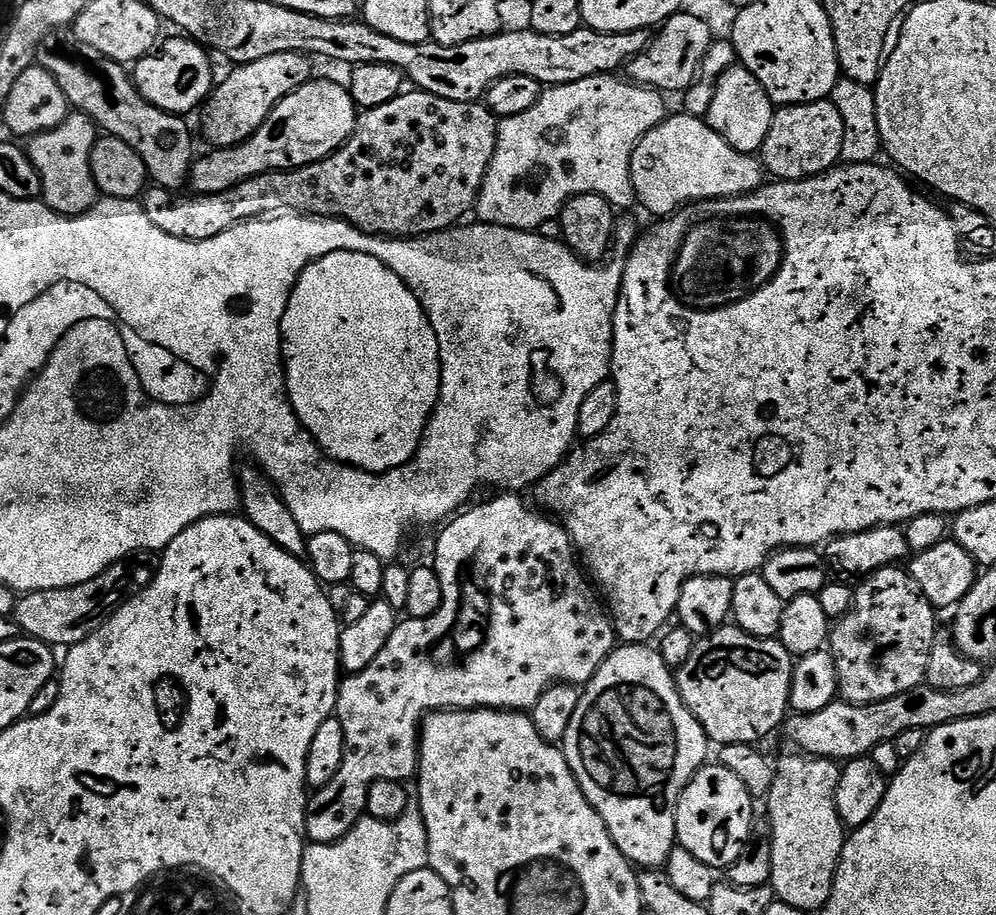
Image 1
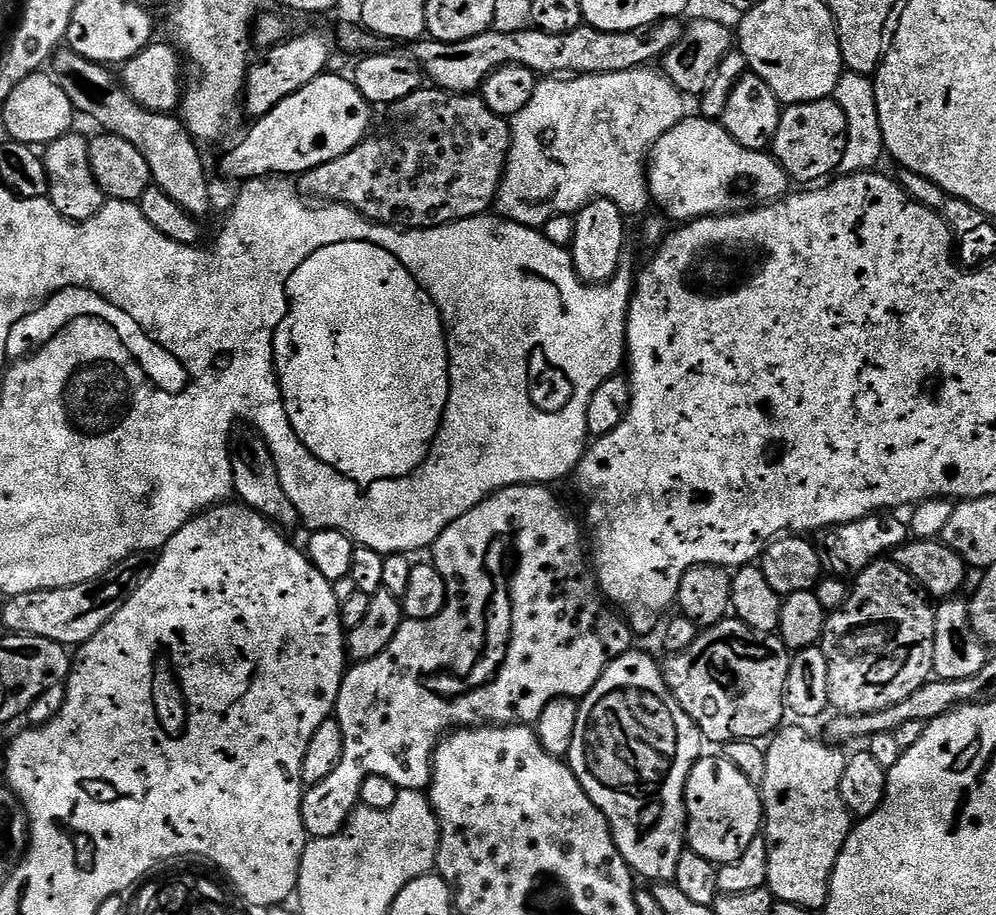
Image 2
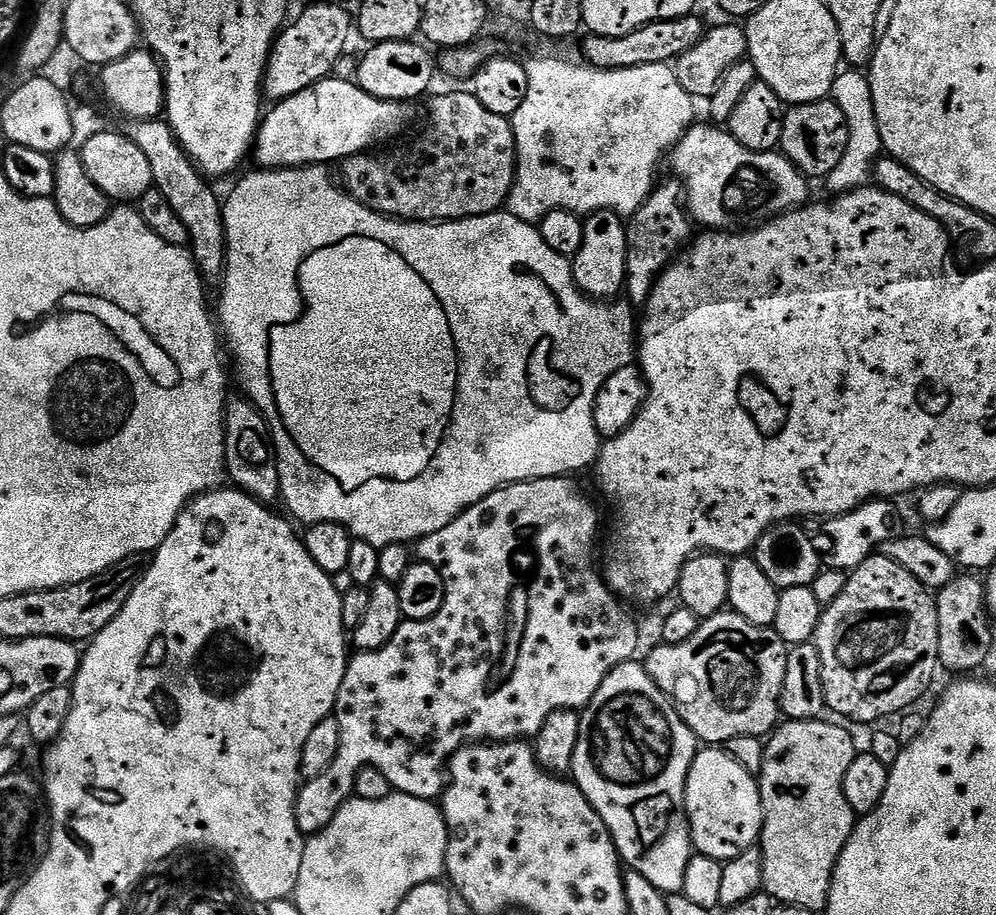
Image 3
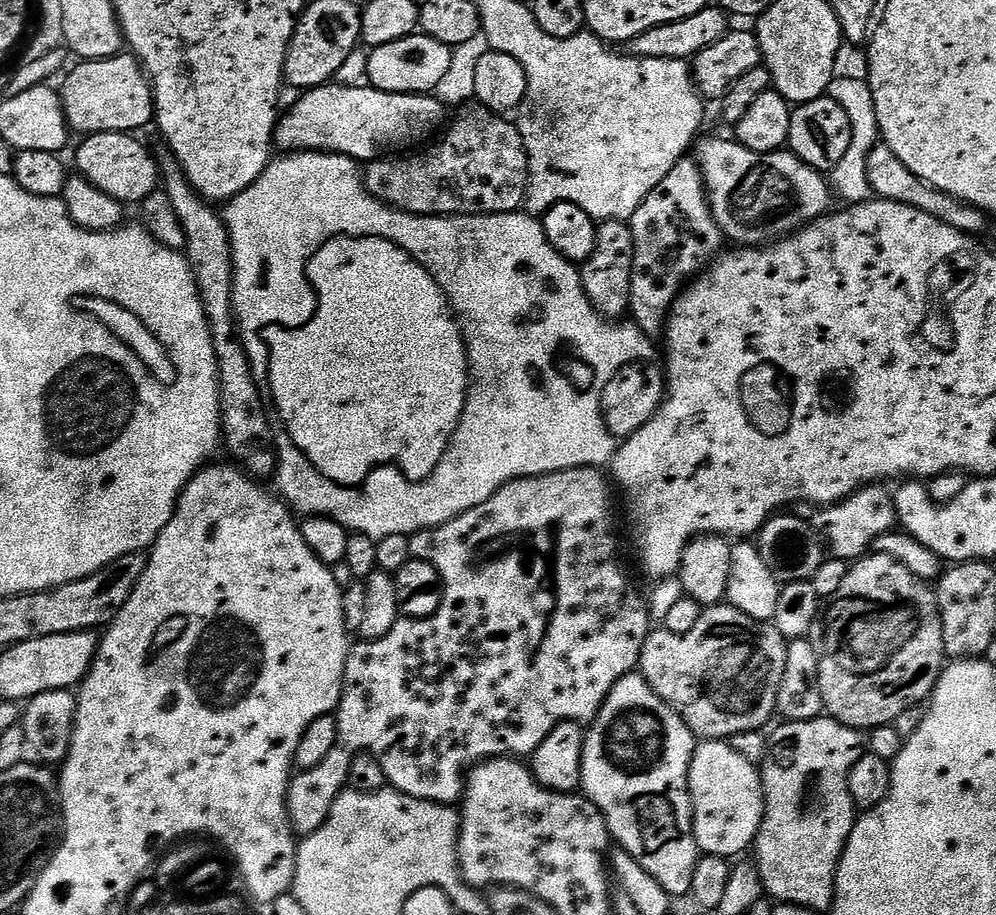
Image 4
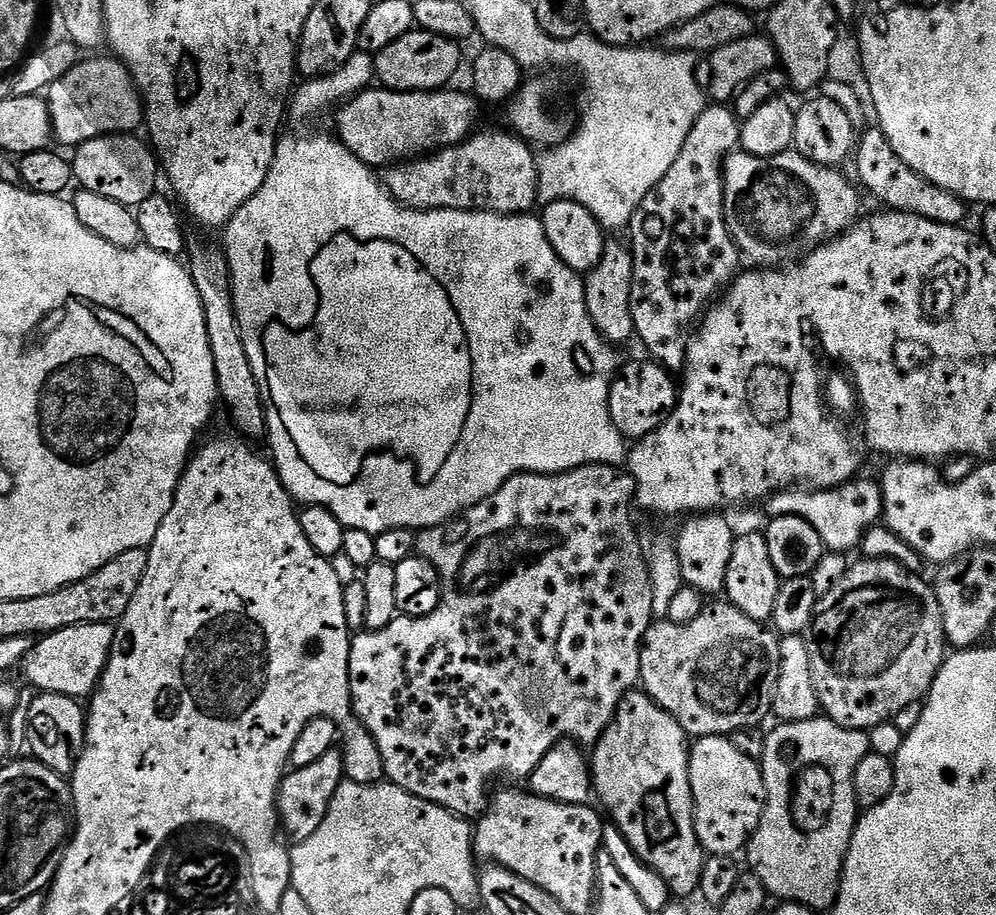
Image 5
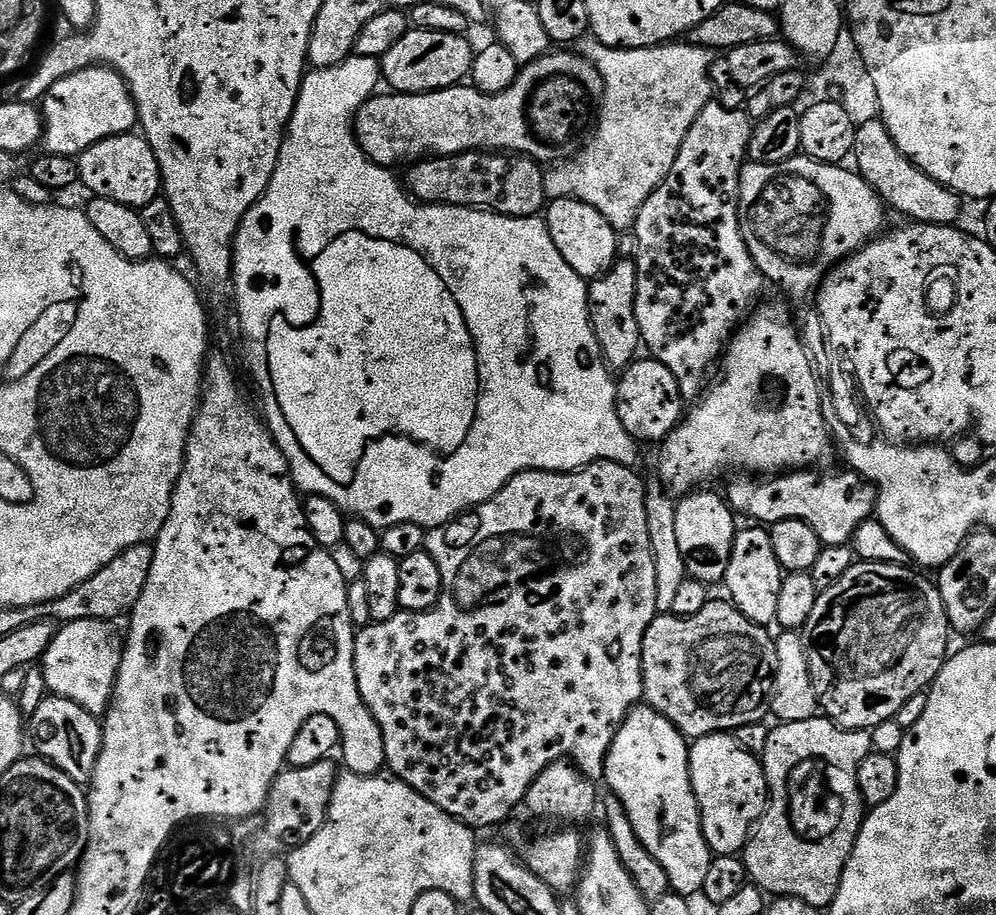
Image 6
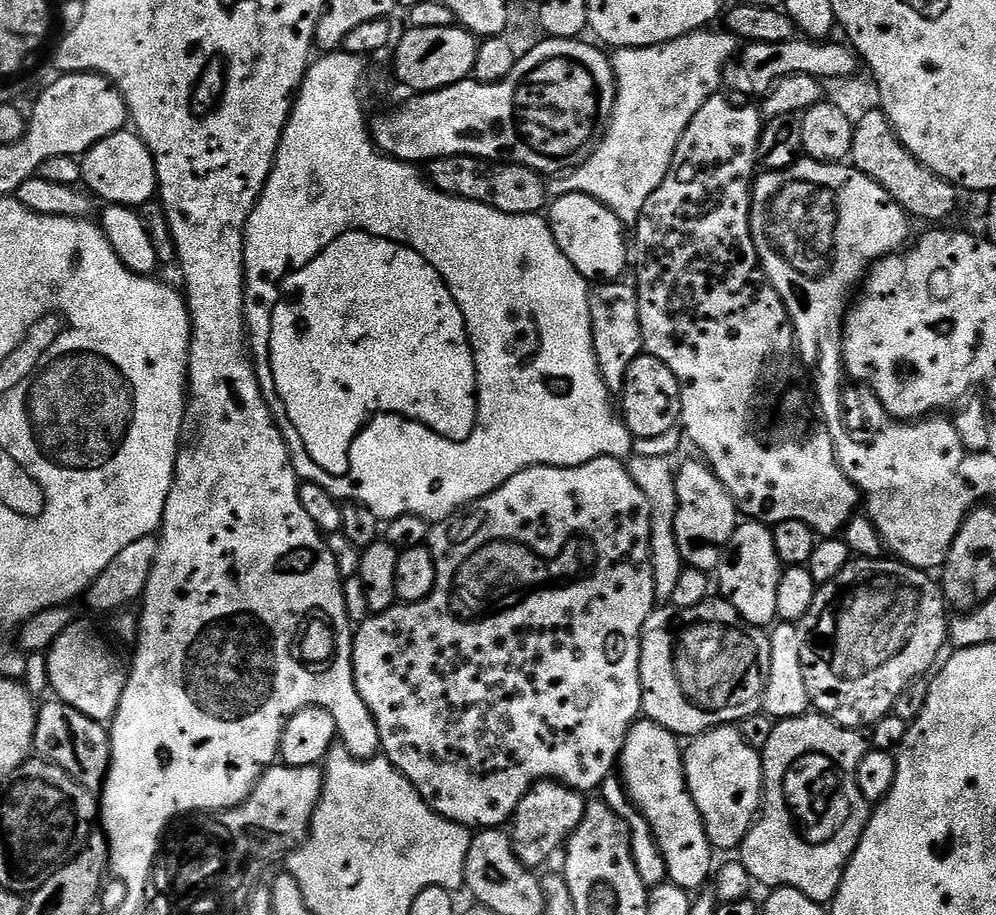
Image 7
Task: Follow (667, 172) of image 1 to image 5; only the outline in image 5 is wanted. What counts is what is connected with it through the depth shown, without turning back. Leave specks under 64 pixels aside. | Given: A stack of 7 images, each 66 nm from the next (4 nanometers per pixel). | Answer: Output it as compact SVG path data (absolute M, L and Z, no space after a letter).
M737 150L723 161L722 167L724 170L724 218L728 222L733 242L747 259L749 256L756 263L753 265L780 266L785 262L795 261L805 249L811 250L817 247L818 242L839 237L861 219L861 193L854 187L853 181L851 179L848 181L840 170L824 168L821 164L810 162L795 150L770 158L758 158L751 156L749 152Z

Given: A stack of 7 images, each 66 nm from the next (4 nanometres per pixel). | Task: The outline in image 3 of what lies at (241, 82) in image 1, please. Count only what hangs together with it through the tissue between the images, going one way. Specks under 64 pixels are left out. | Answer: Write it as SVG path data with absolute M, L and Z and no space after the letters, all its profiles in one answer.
M312 4L294 20L276 37L272 53L268 56L262 92L272 102L290 98L331 77L338 58L345 55L348 35L354 32L353 13L351 16L340 4Z

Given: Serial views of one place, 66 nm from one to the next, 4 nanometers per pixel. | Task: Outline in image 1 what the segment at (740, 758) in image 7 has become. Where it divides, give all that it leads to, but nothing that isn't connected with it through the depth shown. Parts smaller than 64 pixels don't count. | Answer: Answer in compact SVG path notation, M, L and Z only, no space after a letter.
M719 762L705 763L684 787L676 807L676 838L679 847L690 850L698 862L717 870L727 869L742 854L752 835L754 801L740 779Z

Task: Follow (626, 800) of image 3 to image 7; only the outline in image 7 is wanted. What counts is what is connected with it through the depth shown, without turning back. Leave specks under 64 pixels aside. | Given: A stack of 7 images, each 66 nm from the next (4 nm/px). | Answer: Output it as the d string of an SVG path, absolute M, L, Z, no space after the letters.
M637 719L620 752L618 775L632 797L632 803L639 808L646 822L650 822L650 830L662 850L662 858L666 858L669 881L679 888L700 890L713 875L714 849L708 841L698 806L688 793L684 752L680 744L681 741L670 730L658 726L653 720Z

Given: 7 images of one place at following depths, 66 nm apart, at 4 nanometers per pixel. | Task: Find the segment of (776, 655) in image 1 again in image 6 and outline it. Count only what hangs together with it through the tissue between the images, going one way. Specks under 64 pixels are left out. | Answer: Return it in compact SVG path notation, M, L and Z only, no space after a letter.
M709 599L702 610L693 616L673 616L671 614L657 615L652 625L644 632L644 641L640 651L640 670L644 673L644 695L647 707L653 708L654 711L660 712L663 716L674 725L685 738L699 738L701 736L710 736L713 732L735 733L736 729L746 726L747 724L759 724L767 717L770 712L770 693L772 682L776 675L776 642L767 627L750 622L736 608L735 604L727 599L716 600Z

